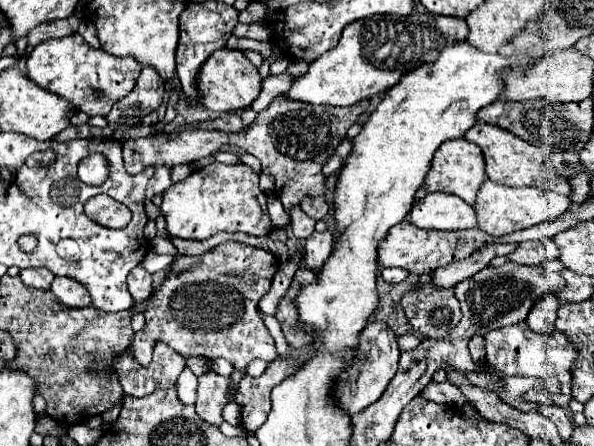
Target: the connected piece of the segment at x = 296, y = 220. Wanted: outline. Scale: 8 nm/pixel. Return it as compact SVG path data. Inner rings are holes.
M294 206L294 210L290 212L290 220L292 220L290 226L292 226L292 232L296 234L296 238L306 240L314 232L314 220L310 216L306 216L300 206Z

